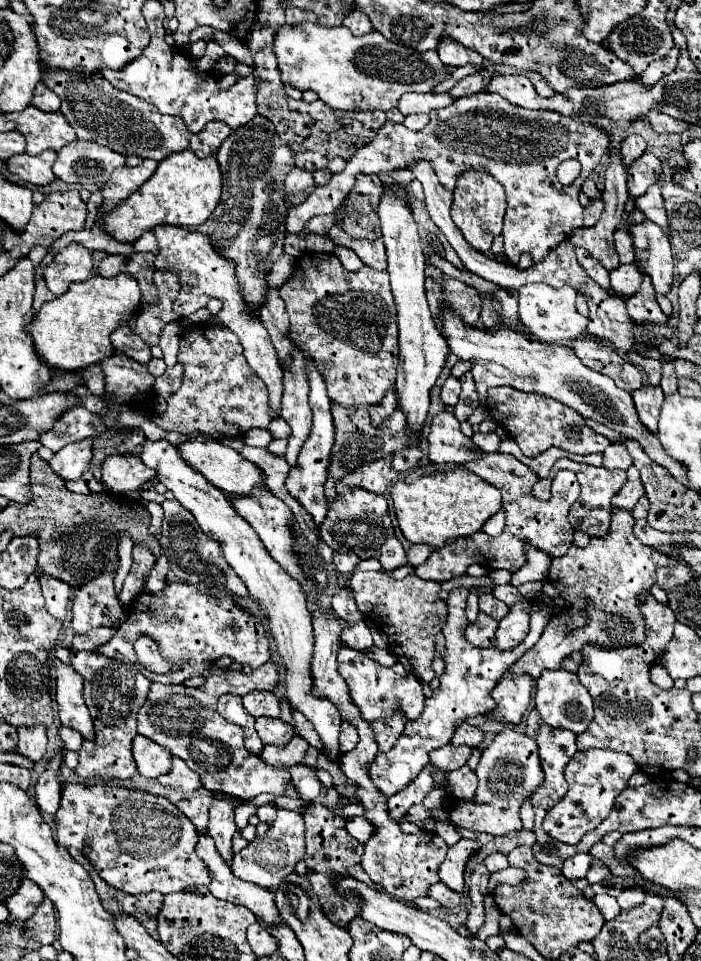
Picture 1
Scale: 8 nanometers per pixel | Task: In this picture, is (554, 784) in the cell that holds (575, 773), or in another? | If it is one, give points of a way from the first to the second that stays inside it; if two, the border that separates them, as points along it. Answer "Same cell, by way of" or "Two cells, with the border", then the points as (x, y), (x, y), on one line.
Two cells, with the border (549, 835), (544, 830), (544, 818), (566, 795), (567, 782), (564, 770), (577, 751)

